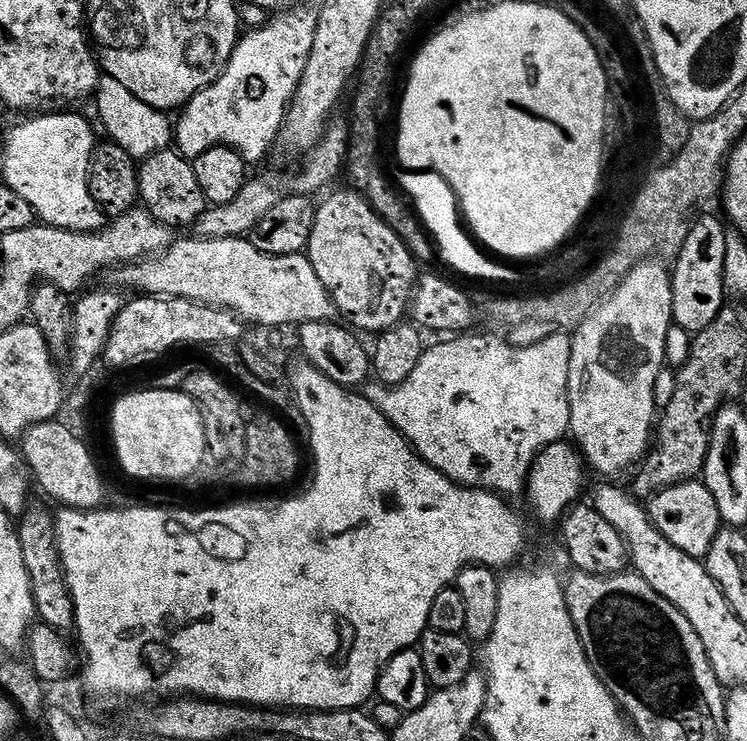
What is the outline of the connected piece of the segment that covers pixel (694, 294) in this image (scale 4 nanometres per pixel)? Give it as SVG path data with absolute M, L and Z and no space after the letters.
M702 216L693 219L690 234L686 234L686 242L671 269L672 293L674 294L672 319L675 327L689 334L705 330L706 326L710 326L715 318L725 311L724 263L730 237L724 233L723 219L720 221L716 216Z

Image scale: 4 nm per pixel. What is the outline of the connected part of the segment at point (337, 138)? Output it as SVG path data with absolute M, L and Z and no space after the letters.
M339 116L329 121L325 132L319 143L312 150L316 155L316 180L312 176L296 174L292 177L285 176L276 170L264 170L258 176L249 177L243 184L242 190L238 192L237 198L233 202L215 205L207 209L200 218L199 232L207 239L224 239L226 237L243 237L251 233L256 228L258 222L262 220L274 208L278 206L288 196L313 195L316 188L316 182L322 186L326 180L336 177L347 163L349 146L352 139L351 123L347 119L340 119Z

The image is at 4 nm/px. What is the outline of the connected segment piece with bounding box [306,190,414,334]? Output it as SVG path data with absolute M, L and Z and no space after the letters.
M355 190L336 192L321 208L315 209L312 217L312 230L308 233L306 255L314 266L322 286L326 286L326 290L332 295L333 305L339 311L341 308L350 319L357 320L358 323L365 324L368 328L373 328L376 334L391 329L399 321L396 319L399 318L400 312L394 305L376 304L376 287L383 280L390 279L391 276L410 275L414 257L408 251L407 246L397 238L395 230L368 205L368 201L359 192Z

